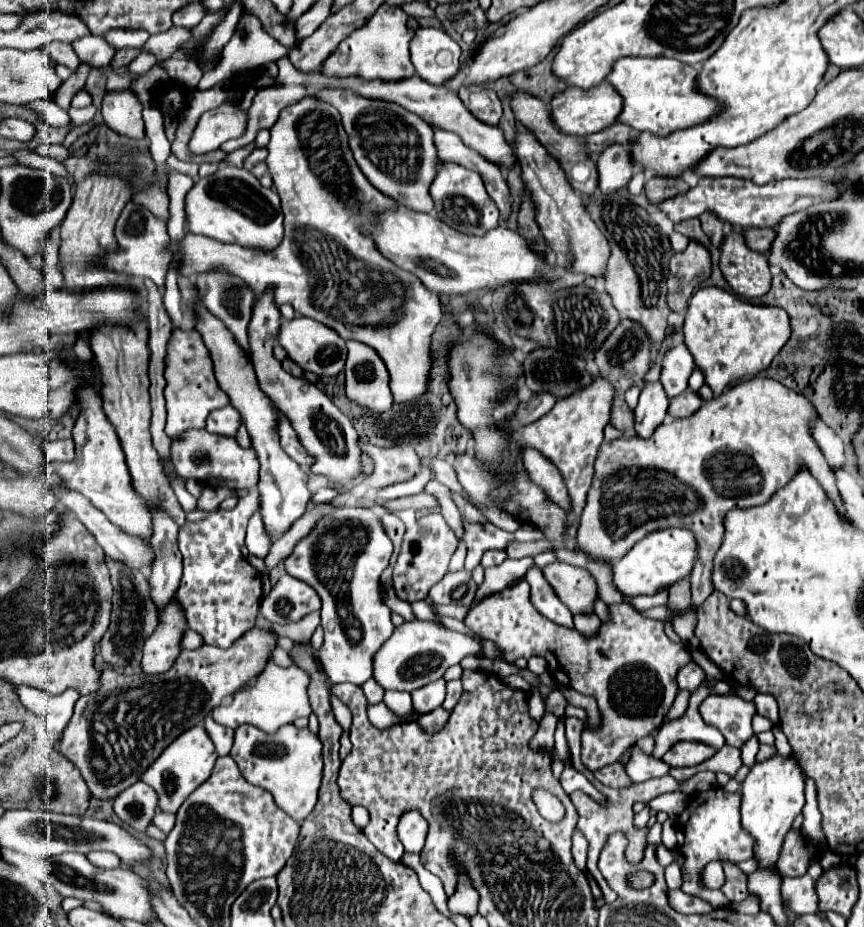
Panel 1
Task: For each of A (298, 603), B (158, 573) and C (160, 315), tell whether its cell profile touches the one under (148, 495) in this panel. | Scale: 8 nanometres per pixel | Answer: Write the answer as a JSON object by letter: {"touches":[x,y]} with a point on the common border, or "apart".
{"A":"apart","B":{"touches":[168,516]},"C":{"touches":[149,392]}}

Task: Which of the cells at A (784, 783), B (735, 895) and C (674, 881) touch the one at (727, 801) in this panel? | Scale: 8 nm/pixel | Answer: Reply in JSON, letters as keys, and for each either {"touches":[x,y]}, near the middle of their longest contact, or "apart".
{"A":{"touches":[743,826]},"B":{"touches":[725,896]},"C":{"touches":[681,876]}}

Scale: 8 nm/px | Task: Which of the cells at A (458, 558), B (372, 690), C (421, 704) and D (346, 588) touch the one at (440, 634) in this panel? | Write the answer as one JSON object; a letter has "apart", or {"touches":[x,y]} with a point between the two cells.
{"A":"apart","B":{"touches":[378,684]},"C":{"touches":[426,685]},"D":{"touches":[378,650]}}

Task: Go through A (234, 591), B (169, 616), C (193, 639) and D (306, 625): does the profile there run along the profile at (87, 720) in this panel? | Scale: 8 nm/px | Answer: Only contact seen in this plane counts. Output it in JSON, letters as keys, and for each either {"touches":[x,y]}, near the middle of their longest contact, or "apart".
{"A":{"touches":[231,644]},"B":{"touches":[161,672]},"C":{"touches":[192,649]},"D":{"touches":[273,631]}}

